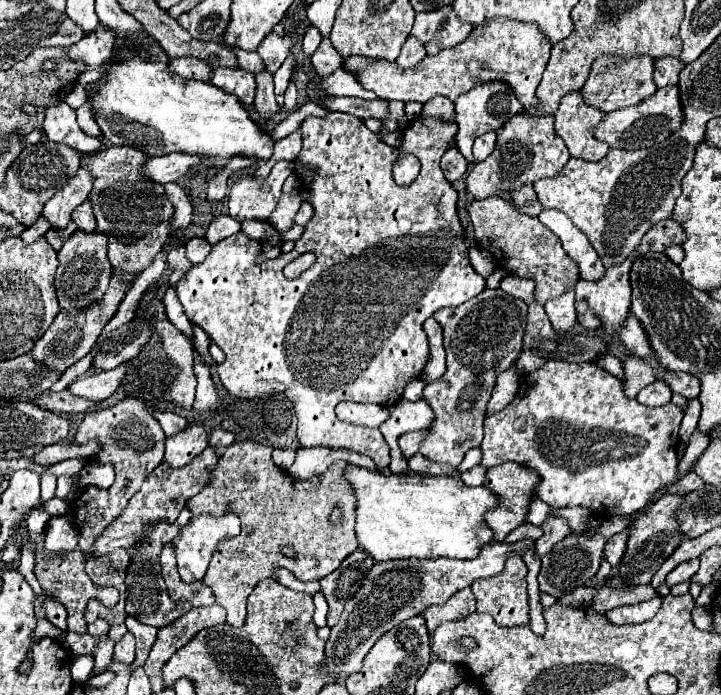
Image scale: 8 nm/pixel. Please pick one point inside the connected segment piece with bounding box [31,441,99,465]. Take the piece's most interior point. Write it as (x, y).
(55, 453)

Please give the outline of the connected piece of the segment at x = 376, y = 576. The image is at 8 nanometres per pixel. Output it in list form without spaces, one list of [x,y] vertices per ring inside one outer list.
[[[521,539],[517,543],[487,543],[477,559],[459,561],[439,557],[435,561],[427,559],[399,559],[399,561],[381,561],[365,575],[361,589],[345,603],[343,615],[335,627],[331,627],[331,637],[325,645],[325,663],[319,671],[327,671],[331,677],[345,679],[353,673],[359,673],[363,667],[365,655],[371,651],[375,641],[383,637],[389,629],[423,613],[431,605],[445,603],[459,589],[469,587],[477,579],[493,577],[503,571],[505,561],[511,555],[523,555],[535,547],[535,539]]]

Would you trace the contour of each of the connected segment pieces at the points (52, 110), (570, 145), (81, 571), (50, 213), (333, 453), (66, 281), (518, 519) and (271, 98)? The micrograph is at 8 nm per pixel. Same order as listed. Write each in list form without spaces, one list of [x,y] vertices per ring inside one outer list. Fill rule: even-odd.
[[[59,103],[47,109],[43,131],[51,141],[65,143],[77,151],[97,151],[105,145],[105,139],[101,135],[87,137],[87,133],[81,131],[77,125],[75,109],[71,109],[67,103]]]
[[[573,91],[561,99],[555,113],[555,131],[565,141],[571,157],[599,161],[611,151],[603,141],[595,141],[595,127],[605,115],[585,103],[581,91]]]
[[[39,535],[39,539],[37,539],[35,575],[37,575],[39,583],[41,583],[41,587],[45,589],[45,593],[49,593],[49,597],[53,601],[61,603],[67,609],[67,629],[77,633],[77,635],[87,633],[85,609],[87,609],[87,603],[91,599],[101,601],[107,609],[115,607],[115,603],[119,601],[119,591],[115,587],[95,587],[95,583],[91,583],[91,579],[85,575],[85,557],[83,557],[83,553],[79,549],[75,549],[71,553],[51,555],[49,551],[43,549],[43,535]]]
[[[79,167],[75,177],[45,203],[41,217],[45,217],[53,229],[67,227],[67,223],[71,221],[71,213],[83,201],[87,201],[91,183],[93,183],[93,177],[87,173],[87,169]]]
[[[299,447],[295,461],[287,469],[287,473],[295,475],[297,479],[309,479],[309,477],[321,475],[323,471],[327,471],[327,467],[331,467],[331,463],[337,463],[337,461],[347,461],[351,465],[365,467],[369,471],[379,471],[371,459],[361,457],[361,455],[353,455],[343,449],[329,449],[329,447],[303,449],[303,447]]]
[[[77,229],[65,241],[57,257],[59,257],[59,267],[55,273],[55,289],[57,289],[59,307],[63,311],[89,307],[89,303],[97,303],[105,295],[111,279],[111,263],[107,261],[107,237],[103,233],[97,231],[83,233]]]
[[[501,463],[499,467],[487,469],[485,487],[489,487],[493,493],[497,493],[501,497],[499,505],[493,511],[485,513],[485,519],[487,519],[487,525],[495,533],[495,541],[503,541],[507,537],[507,533],[511,533],[515,527],[519,527],[527,521],[529,503],[535,497],[535,487],[539,487],[539,477],[535,475],[535,471],[531,471],[531,467],[523,467],[519,463]]]
[[[263,69],[259,75],[255,75],[257,79],[257,95],[255,95],[255,107],[263,117],[273,117],[279,109],[277,101],[275,101],[275,93],[273,93],[273,75],[267,73],[267,69]]]

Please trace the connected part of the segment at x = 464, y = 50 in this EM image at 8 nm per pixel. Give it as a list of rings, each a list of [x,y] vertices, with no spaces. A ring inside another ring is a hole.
[[[495,19],[485,23],[483,27],[475,29],[463,43],[457,47],[445,49],[435,57],[425,57],[413,69],[399,67],[395,61],[387,63],[385,59],[363,59],[363,55],[351,55],[347,63],[341,67],[353,73],[359,83],[373,91],[377,97],[383,99],[399,99],[399,101],[419,101],[427,103],[435,95],[445,95],[455,101],[461,93],[467,93],[479,83],[487,81],[505,81],[513,87],[515,95],[523,107],[531,107],[535,103],[535,89],[541,81],[545,65],[549,61],[551,43],[533,23],[519,23],[511,19]]]

